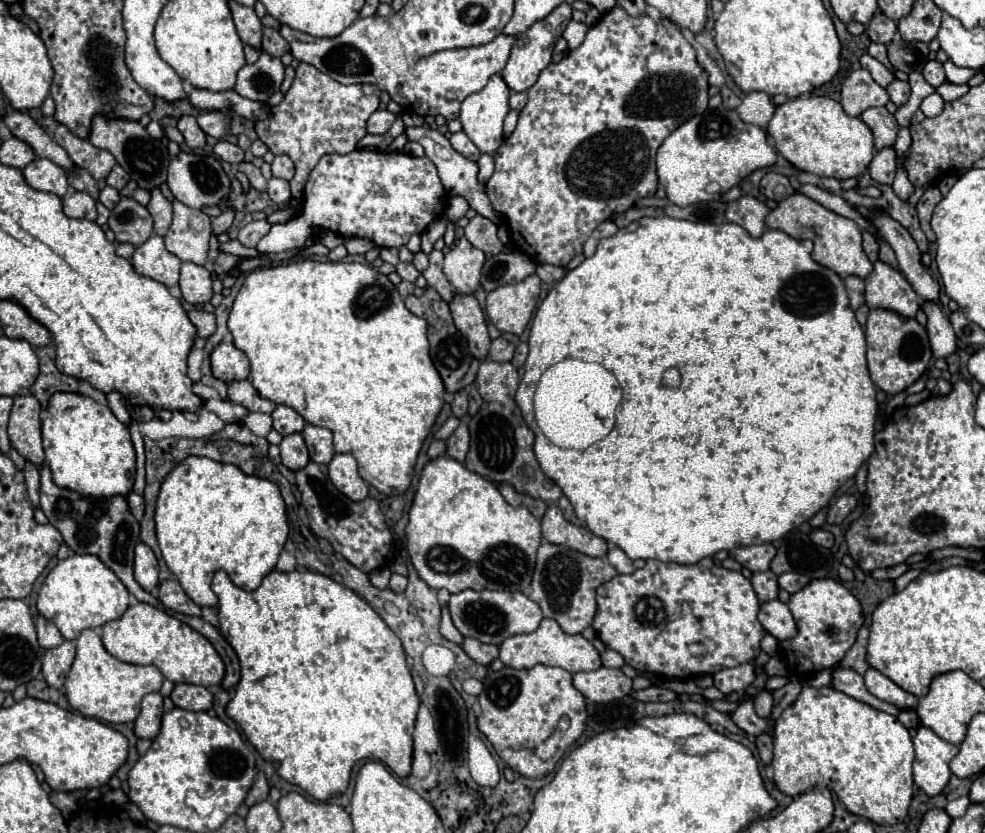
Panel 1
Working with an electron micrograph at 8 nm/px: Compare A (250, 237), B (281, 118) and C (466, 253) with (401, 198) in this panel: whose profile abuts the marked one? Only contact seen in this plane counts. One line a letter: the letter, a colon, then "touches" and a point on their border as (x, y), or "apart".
A: touches (263, 236)
B: touches (318, 161)
C: apart

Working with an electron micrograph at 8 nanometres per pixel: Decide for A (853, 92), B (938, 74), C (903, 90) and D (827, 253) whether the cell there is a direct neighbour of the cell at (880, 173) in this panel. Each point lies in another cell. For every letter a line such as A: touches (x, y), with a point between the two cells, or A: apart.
A: apart
B: apart
C: apart
D: apart

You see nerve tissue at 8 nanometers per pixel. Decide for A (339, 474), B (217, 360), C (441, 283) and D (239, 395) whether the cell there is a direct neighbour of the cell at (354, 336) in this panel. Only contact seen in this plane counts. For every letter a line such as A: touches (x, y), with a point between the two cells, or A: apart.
A: touches (357, 466)
B: touches (244, 354)
C: apart
D: touches (259, 394)

